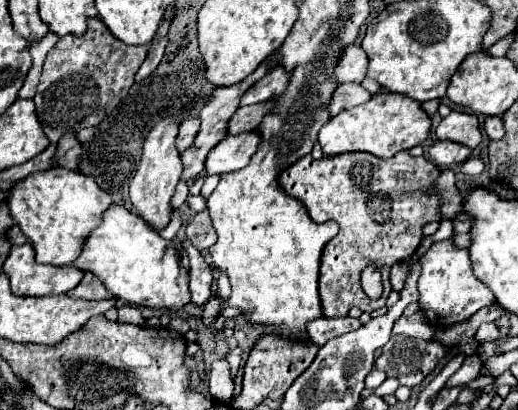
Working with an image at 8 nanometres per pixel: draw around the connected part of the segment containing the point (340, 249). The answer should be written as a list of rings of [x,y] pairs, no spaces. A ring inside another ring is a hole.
[[[360,151],[324,155],[322,159],[306,155],[278,175],[280,189],[298,199],[312,221],[334,219],[340,225],[338,235],[332,237],[322,251],[320,299],[324,317],[344,317],[352,307],[360,307],[368,313],[384,307],[392,291],[388,281],[390,267],[418,249],[424,237],[424,223],[440,221],[438,201],[434,201],[434,197],[422,197],[422,193],[402,197],[402,189],[430,189],[430,181],[438,177],[440,169],[424,157],[416,159],[408,155],[404,159],[404,163],[398,163],[396,157],[380,159]],[[366,265],[374,265],[382,273],[384,293],[380,299],[368,299],[362,289],[360,273]]]

